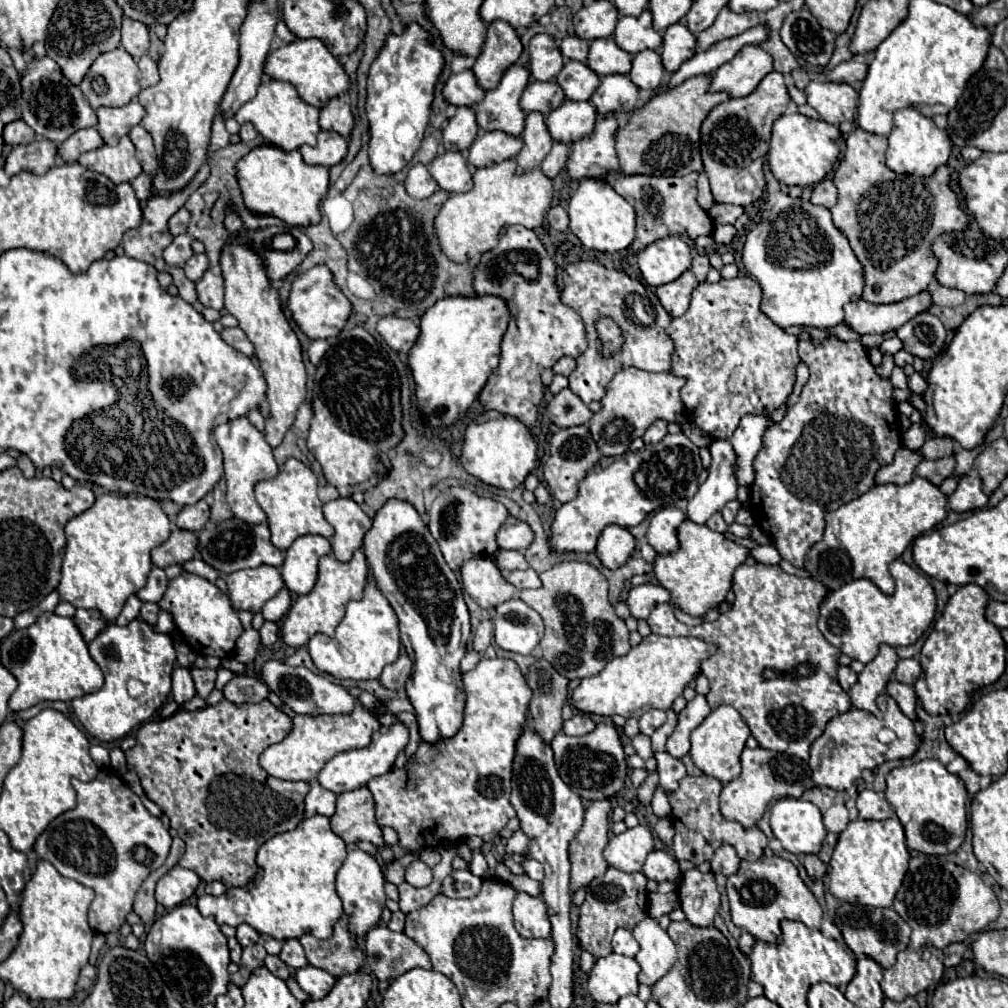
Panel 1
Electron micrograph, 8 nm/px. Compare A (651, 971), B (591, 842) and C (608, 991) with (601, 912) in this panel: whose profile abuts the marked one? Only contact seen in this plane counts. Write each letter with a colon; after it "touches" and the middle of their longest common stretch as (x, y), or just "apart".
A: touches (638, 921)
B: touches (597, 877)
C: touches (603, 956)

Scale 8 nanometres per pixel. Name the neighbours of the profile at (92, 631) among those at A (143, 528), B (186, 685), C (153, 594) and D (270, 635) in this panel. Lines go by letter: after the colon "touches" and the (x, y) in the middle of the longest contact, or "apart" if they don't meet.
A: touches (97, 611)
B: apart
C: apart
D: apart

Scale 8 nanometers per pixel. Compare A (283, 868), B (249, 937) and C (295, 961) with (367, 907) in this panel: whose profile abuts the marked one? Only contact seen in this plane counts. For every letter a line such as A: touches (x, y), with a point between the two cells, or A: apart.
A: touches (335, 882)
B: apart
C: apart

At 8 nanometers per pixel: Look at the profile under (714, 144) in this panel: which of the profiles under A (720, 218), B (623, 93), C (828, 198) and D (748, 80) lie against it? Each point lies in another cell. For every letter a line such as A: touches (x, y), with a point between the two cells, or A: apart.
A: touches (731, 204)
B: apart
C: apart
D: touches (754, 89)

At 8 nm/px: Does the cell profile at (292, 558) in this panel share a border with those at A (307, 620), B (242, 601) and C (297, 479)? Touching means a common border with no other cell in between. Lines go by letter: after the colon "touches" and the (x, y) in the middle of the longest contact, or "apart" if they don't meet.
A: touches (317, 576)
B: touches (282, 576)
C: touches (308, 534)

